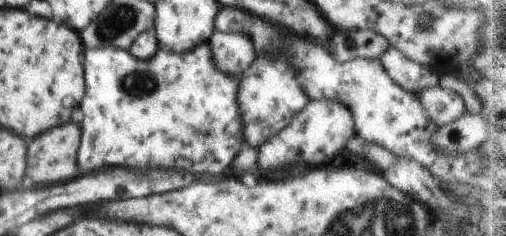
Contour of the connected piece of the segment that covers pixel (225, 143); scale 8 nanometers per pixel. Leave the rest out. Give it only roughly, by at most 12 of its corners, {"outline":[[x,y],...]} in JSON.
{"outline":[[209,43],[85,49],[81,173],[221,175],[237,81]]}

